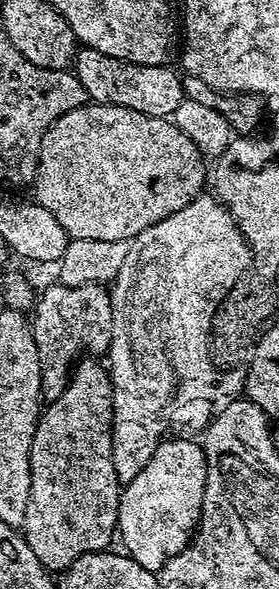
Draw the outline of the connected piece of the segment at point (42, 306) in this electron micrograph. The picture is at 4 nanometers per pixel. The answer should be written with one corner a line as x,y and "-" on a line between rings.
56,281
41,290
30,320
33,341
40,358
42,400
54,402
67,387
78,358
86,354
100,357
109,350
112,327
109,290
103,284
64,286

